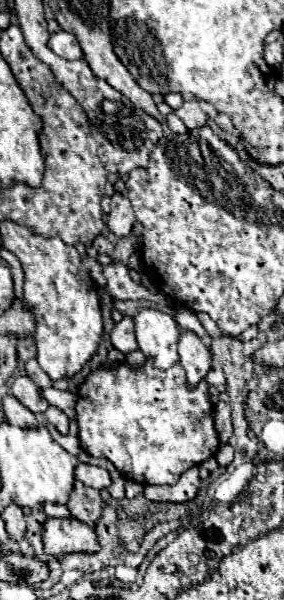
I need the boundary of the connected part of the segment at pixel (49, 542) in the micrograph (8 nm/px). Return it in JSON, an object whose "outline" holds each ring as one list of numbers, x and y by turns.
{"outline":[[49,518,43,526,43,550,51,556,71,552,97,552,99,542,95,530,77,518]]}

